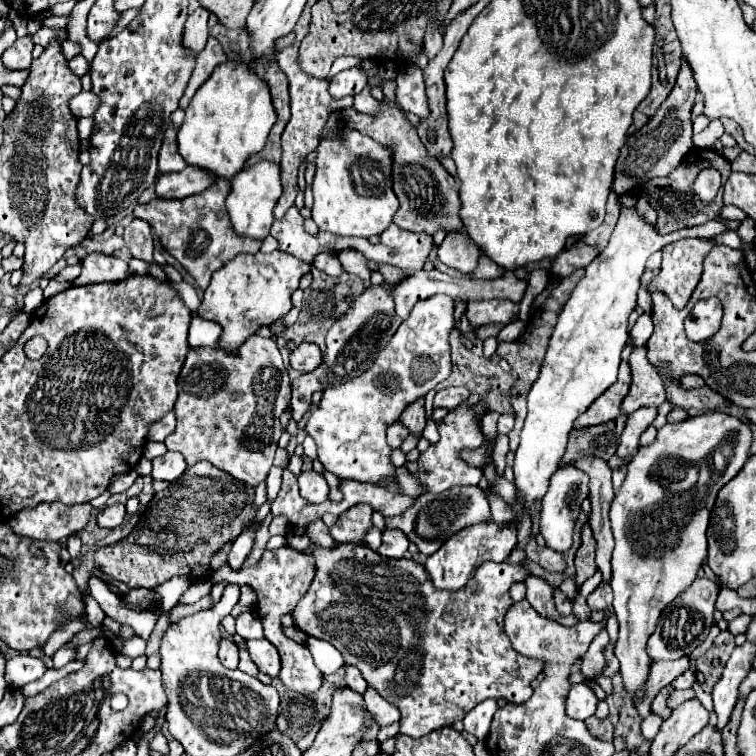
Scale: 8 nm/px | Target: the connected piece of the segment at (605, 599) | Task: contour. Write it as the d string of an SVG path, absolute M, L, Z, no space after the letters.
M600 582L598 588L588 596L588 606L590 610L604 610L612 602L612 590L608 582Z

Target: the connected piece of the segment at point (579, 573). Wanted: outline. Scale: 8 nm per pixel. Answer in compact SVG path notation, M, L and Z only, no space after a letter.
M586 522L582 526L582 544L576 552L576 590L594 576L596 572L596 562L594 562L594 550L596 550L596 542L594 542L594 534L590 530L590 524Z

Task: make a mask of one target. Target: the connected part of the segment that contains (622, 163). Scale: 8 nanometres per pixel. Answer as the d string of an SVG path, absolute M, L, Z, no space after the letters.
M682 60L680 74L676 78L676 84L670 92L670 96L660 104L656 114L650 118L650 122L640 128L636 134L628 136L628 142L624 144L618 162L616 162L616 176L614 176L614 190L616 194L632 192L638 184L652 180L656 176L668 176L694 148L692 144L692 106L694 98L698 94L698 84L694 80L692 68L686 60Z

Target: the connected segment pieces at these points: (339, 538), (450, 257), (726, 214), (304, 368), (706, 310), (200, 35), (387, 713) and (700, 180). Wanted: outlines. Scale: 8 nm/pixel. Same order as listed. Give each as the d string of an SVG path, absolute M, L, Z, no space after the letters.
M366 504L352 506L346 514L338 516L338 522L330 528L336 542L364 542L366 532L372 528L372 508Z
M454 232L454 234L448 234L444 238L444 242L440 244L438 258L448 268L454 268L462 274L472 274L474 268L478 266L480 250L470 238L466 238L464 234Z
M728 205L724 206L720 212L720 217L723 217L728 220L738 220L742 221L744 220L747 216L741 210L740 208L733 206L733 205Z
M304 342L290 354L290 364L298 372L312 372L322 364L322 352L316 344Z
M718 298L698 300L684 320L686 336L694 342L709 340L720 329L721 321L722 304Z
M198 8L194 10L188 20L186 20L186 28L184 28L184 46L186 50L190 50L192 54L198 54L208 40L208 16L210 12L206 8Z
M372 686L366 688L366 692L364 692L364 702L366 702L366 710L376 718L376 722L378 722L380 728L382 728L382 726L388 726L388 724L392 724L392 722L396 722L396 720L400 720L400 710L398 710L398 706L390 704L388 700L384 700Z
M704 168L704 170L700 170L698 176L696 176L696 180L694 180L694 192L706 204L716 198L720 186L722 186L722 180L720 180L720 172L716 168Z

